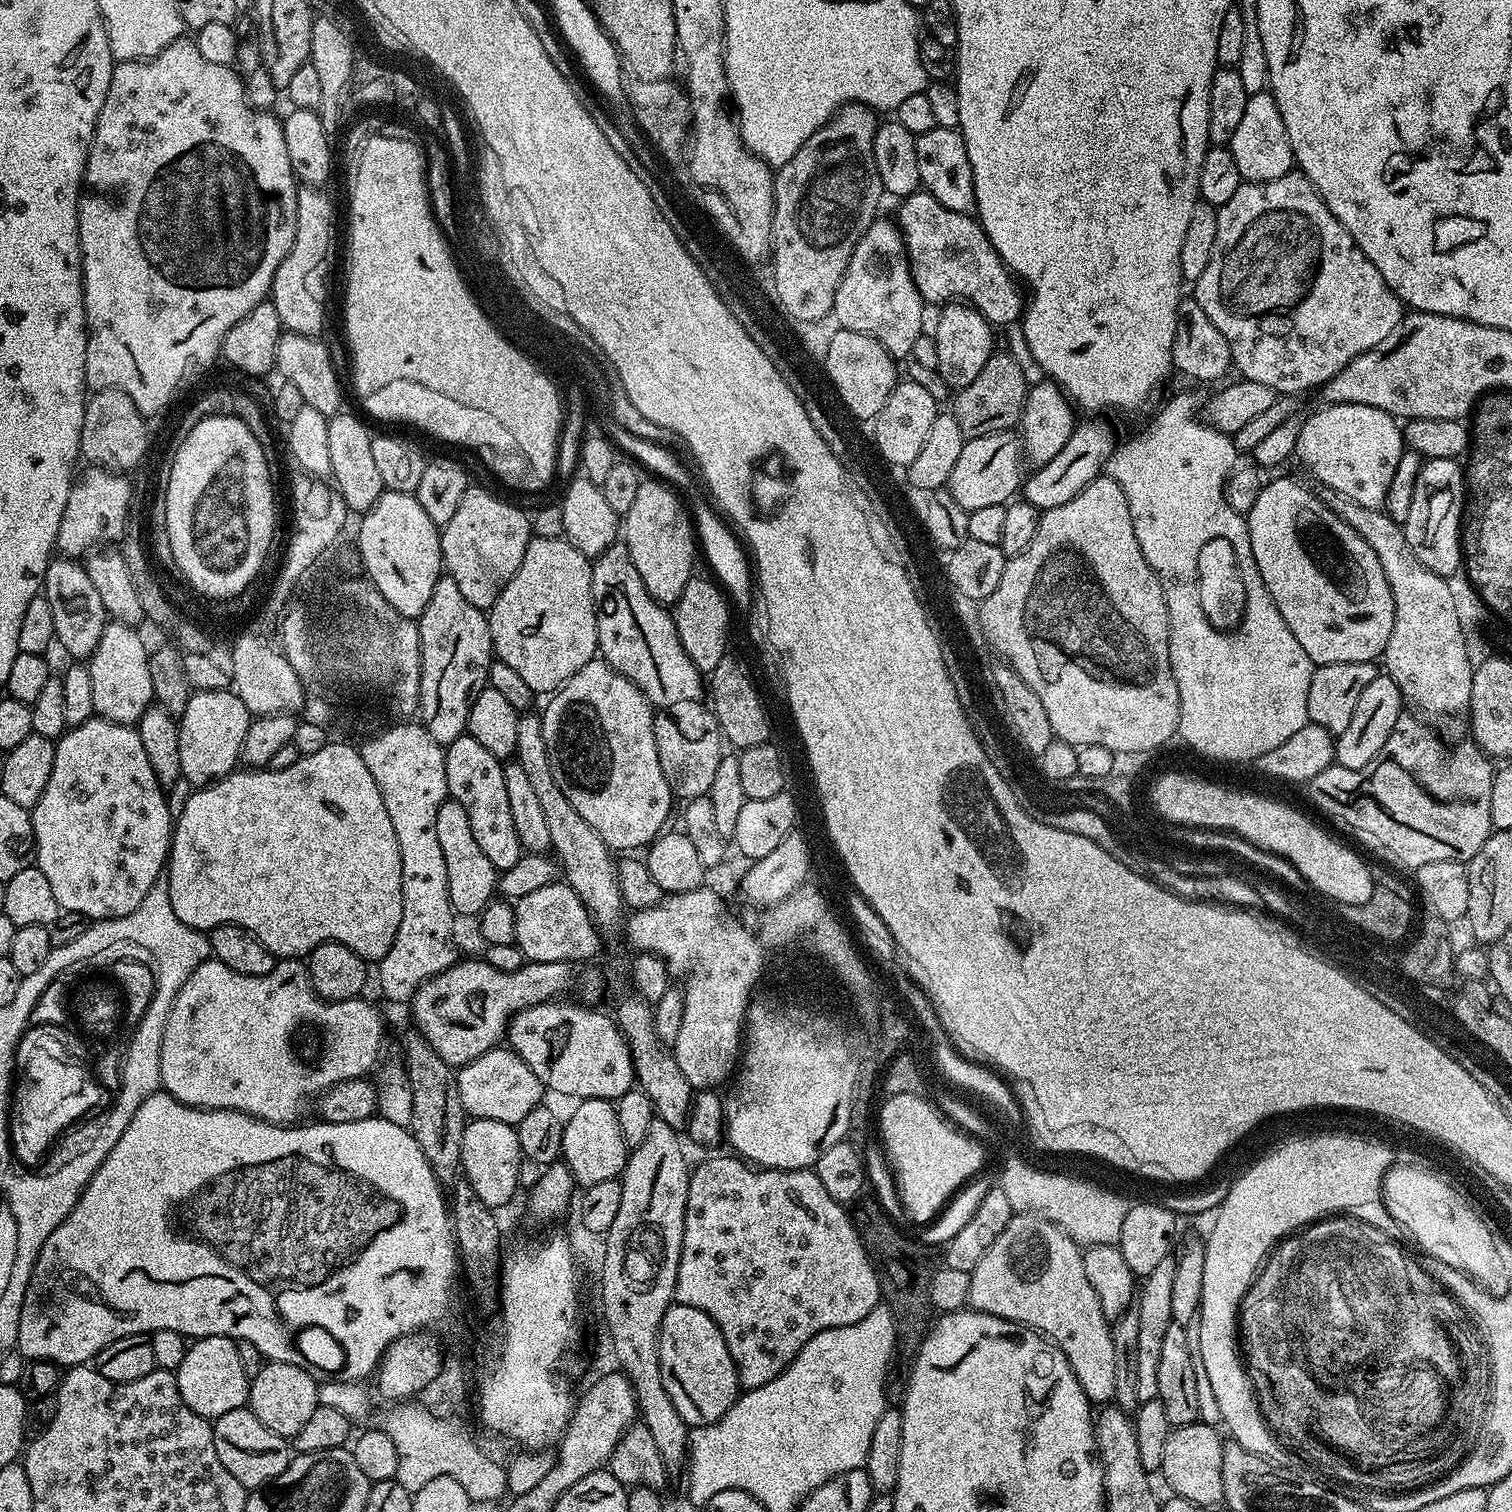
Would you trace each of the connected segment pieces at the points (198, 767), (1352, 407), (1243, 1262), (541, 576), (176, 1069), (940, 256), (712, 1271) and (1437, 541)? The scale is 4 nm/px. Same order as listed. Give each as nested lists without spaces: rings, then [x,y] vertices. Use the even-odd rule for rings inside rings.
[[[211,688],[205,692],[193,691],[186,702],[185,712],[178,718],[178,762],[182,762],[181,777],[189,780],[193,786],[207,786],[237,771],[240,748],[253,719],[254,716],[243,705],[242,698],[232,690]]]
[[[1330,404],[1324,407],[1321,407],[1321,412],[1316,412],[1312,417],[1307,421],[1306,419],[1301,423],[1300,426],[1300,437],[1296,440],[1296,450],[1295,455],[1300,456],[1300,460],[1317,476],[1321,481],[1319,482],[1323,487],[1334,490],[1338,494],[1342,494],[1346,498],[1350,498],[1354,502],[1358,502],[1362,506],[1370,506],[1371,508],[1383,509],[1384,499],[1387,496],[1390,496],[1390,489],[1392,487],[1392,480],[1396,477],[1396,471],[1399,470],[1402,466],[1402,461],[1400,460],[1406,453],[1406,445],[1404,443],[1404,434],[1401,428],[1401,425],[1398,423],[1397,417],[1391,416],[1389,412],[1383,412],[1378,410],[1374,406],[1369,404]]]
[[[1325,1138],[1325,1140],[1304,1140],[1296,1148],[1292,1148],[1290,1152],[1284,1152],[1280,1156],[1273,1156],[1270,1162],[1266,1162],[1262,1167],[1258,1167],[1253,1172],[1249,1172],[1249,1177],[1245,1181],[1241,1181],[1238,1190],[1234,1192],[1234,1196],[1229,1198],[1227,1202],[1216,1208],[1214,1217],[1216,1221],[1212,1224],[1212,1240],[1211,1236],[1205,1239],[1206,1246],[1206,1270],[1202,1270],[1202,1286],[1204,1287],[1204,1297],[1200,1303],[1200,1315],[1198,1317],[1198,1325],[1200,1324],[1200,1333],[1195,1333],[1194,1340],[1200,1344],[1204,1344],[1204,1353],[1199,1353],[1199,1360],[1202,1366],[1206,1366],[1206,1378],[1210,1378],[1210,1382],[1214,1386],[1214,1394],[1218,1397],[1218,1410],[1223,1427],[1228,1427],[1228,1432],[1235,1443],[1240,1444],[1246,1450],[1250,1450],[1254,1454],[1258,1454],[1264,1460],[1268,1460],[1271,1464],[1280,1466],[1283,1465],[1284,1452],[1286,1448],[1283,1443],[1274,1435],[1271,1428],[1264,1420],[1264,1415],[1260,1412],[1260,1404],[1256,1400],[1256,1394],[1252,1386],[1252,1381],[1246,1371],[1245,1361],[1242,1359],[1242,1352],[1236,1349],[1236,1338],[1238,1340],[1238,1317],[1240,1314],[1240,1306],[1244,1303],[1244,1295],[1248,1293],[1248,1288],[1256,1279],[1257,1272],[1260,1271],[1267,1255],[1285,1239],[1289,1234],[1295,1233],[1297,1230],[1303,1229],[1305,1226],[1311,1225],[1313,1222],[1319,1221],[1321,1218],[1331,1217],[1333,1214],[1352,1214],[1355,1208],[1368,1208],[1371,1204],[1379,1205],[1382,1200],[1384,1190],[1384,1176],[1388,1173],[1388,1169],[1394,1163],[1392,1157],[1393,1149],[1387,1144],[1379,1144],[1378,1142],[1361,1142],[1360,1140],[1343,1140],[1343,1138]]]
[[[533,538],[522,566],[487,609],[495,659],[511,666],[534,694],[551,694],[597,655],[598,630],[589,557],[561,538]]]
[[[215,958],[203,960],[196,967],[200,971],[200,1022],[166,1022],[166,1024],[170,1024],[170,1028],[166,1028],[162,1034],[160,1083],[163,1091],[175,1100],[188,1104],[191,1108],[221,1108],[227,1112],[244,1112],[247,1116],[254,1116],[257,1120],[264,1120],[267,1124],[292,1126],[301,1119],[299,1116],[304,1112],[304,1099],[307,1096],[316,1098],[327,1092],[329,1088],[334,1087],[335,1084],[367,1077],[369,1075],[367,1072],[372,1067],[375,1069],[381,1063],[380,1051],[384,1048],[384,1020],[380,1017],[379,1010],[370,1001],[364,1000],[365,998],[354,1000],[320,999],[320,995],[312,989],[307,967],[300,965],[299,968],[296,964],[299,963],[295,959],[284,958],[277,963],[274,970],[270,970],[270,974],[251,976],[250,974],[238,974],[238,970],[230,970],[230,966],[226,966],[221,960]]]
[[[926,190],[911,192],[909,196],[903,197],[899,204],[898,223],[904,234],[904,244],[908,247],[908,264],[912,268],[916,289],[925,302],[940,306],[955,298],[957,301],[972,305],[993,326],[1012,324],[1015,320],[1017,323],[1021,319],[1022,300],[1020,304],[1020,292],[1016,289],[1017,281],[994,250],[979,219],[973,218],[969,213],[955,212],[942,206],[942,202],[938,202],[938,198],[934,198]]]
[[[735,1155],[712,1156],[700,1165],[691,1169],[688,1178],[688,1197],[686,1198],[686,1214],[684,1215],[684,1237],[680,1251],[680,1265],[676,1279],[675,1303],[694,1306],[706,1314],[722,1330],[722,1338],[730,1350],[730,1358],[736,1364],[736,1373],[740,1379],[741,1389],[747,1390],[766,1386],[787,1364],[795,1358],[798,1350],[814,1338],[814,1334],[822,1334],[822,1330],[830,1330],[838,1326],[850,1326],[854,1322],[862,1322],[870,1310],[874,1310],[881,1303],[880,1283],[876,1277],[876,1268],[872,1264],[868,1252],[864,1249],[864,1241],[856,1233],[849,1209],[841,1201],[830,1198],[826,1194],[826,1186],[816,1177],[815,1171],[799,1168],[783,1172],[777,1168],[760,1168],[749,1166],[743,1159]]]
[[[1434,458],[1425,459],[1410,488],[1412,501],[1408,504],[1408,517],[1402,520],[1406,534],[1406,542],[1410,542],[1410,550],[1418,554],[1418,562],[1426,566],[1434,574],[1445,578],[1452,576],[1462,568],[1462,513],[1466,507],[1466,472],[1459,459]]]

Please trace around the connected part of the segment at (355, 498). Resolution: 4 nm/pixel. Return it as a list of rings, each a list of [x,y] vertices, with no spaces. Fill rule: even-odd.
[[[341,410],[328,421],[327,445],[330,446],[330,480],[339,492],[349,513],[363,514],[376,505],[378,498],[384,493],[385,486],[378,474],[370,442],[373,433],[352,412]]]

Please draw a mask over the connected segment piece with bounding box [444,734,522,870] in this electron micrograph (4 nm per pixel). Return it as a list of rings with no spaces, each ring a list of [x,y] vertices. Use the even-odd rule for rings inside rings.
[[[467,734],[447,745],[444,761],[449,797],[457,800],[462,810],[466,810],[470,830],[474,830],[474,838],[478,846],[482,846],[486,858],[490,858],[497,870],[514,866],[522,855],[522,849],[518,842],[518,830],[514,830],[514,817],[510,815],[510,801],[506,799],[504,764]]]

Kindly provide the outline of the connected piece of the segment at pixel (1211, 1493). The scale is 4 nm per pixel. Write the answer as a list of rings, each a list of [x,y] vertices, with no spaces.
[[[1187,1424],[1181,1428],[1173,1428],[1166,1438],[1166,1454],[1162,1458],[1160,1472],[1168,1483],[1169,1493],[1180,1496],[1195,1504],[1211,1506],[1220,1504],[1224,1499],[1222,1486],[1222,1450],[1225,1441],[1220,1440],[1217,1429],[1211,1424]]]

